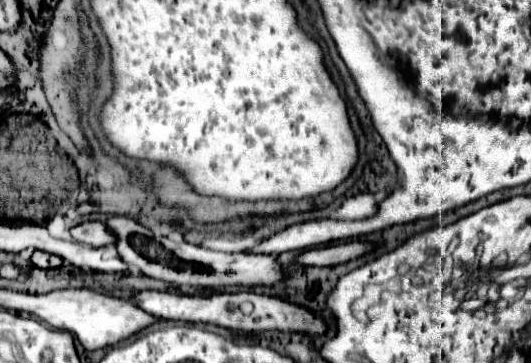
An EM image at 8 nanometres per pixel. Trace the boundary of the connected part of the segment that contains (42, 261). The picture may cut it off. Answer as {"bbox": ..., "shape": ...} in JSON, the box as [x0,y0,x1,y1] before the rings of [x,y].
{"bbox":[31,251,61,269],"shape":[[[33,251],[31,263],[41,269],[53,269],[53,267],[61,267],[61,257],[45,253],[45,251]]]}

